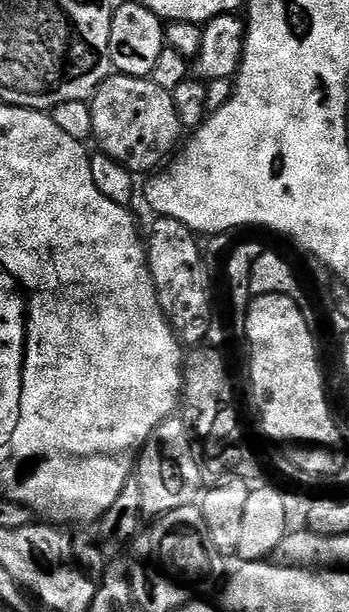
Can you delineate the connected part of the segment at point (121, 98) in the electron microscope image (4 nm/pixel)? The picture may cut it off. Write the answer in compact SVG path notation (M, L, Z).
M108 76L90 98L88 118L92 124L91 140L96 141L95 148L122 163L122 167L134 175L148 175L163 166L181 140L182 126L178 111L174 111L172 95L146 77Z

